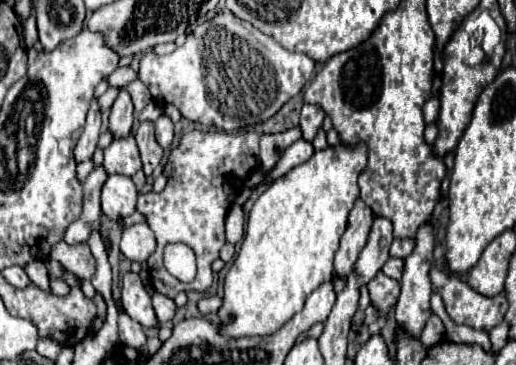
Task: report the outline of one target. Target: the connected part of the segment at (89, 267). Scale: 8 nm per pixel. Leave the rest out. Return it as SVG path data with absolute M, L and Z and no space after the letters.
M65 241L55 243L49 251L49 257L65 265L65 269L69 269L79 279L89 281L95 273L95 259L85 243L79 243L79 245L69 245Z

